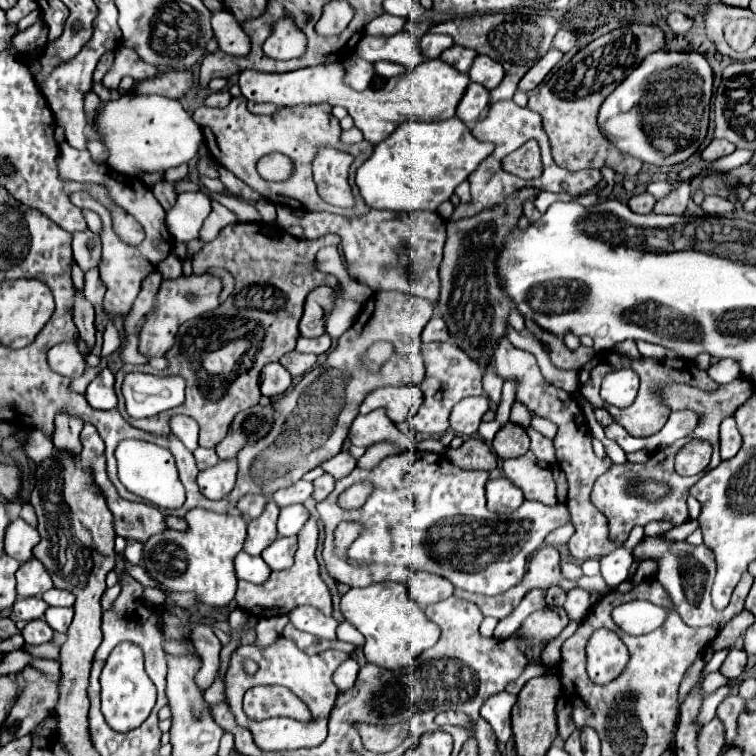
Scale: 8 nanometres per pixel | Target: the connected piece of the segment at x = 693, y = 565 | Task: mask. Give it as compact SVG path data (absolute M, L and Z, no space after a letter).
M661 535L655 537L643 537L637 547L633 549L633 557L637 561L645 561L645 559L653 559L657 563L657 583L661 583L671 599L673 609L679 613L679 617L689 625L689 627L703 627L703 625L711 625L711 627L725 627L725 623L735 617L737 613L743 611L745 605L745 597L751 589L753 577L749 573L741 575L741 581L737 583L732 597L731 603L723 609L717 611L711 603L711 585L713 585L713 577L715 577L715 557L713 551L705 545L691 545L687 541L673 541L673 539L663 539Z

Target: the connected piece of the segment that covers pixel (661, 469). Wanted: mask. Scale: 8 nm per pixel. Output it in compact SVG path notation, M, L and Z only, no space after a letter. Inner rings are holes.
M685 439L675 441L669 449L661 449L651 453L651 459L647 463L625 463L625 465L613 465L613 469L609 469L605 475L601 475L595 485L593 485L593 503L597 505L599 511L605 513L605 517L609 519L609 527L611 527L611 535L617 541L625 541L629 531L633 529L633 525L645 525L649 521L671 521L675 525L681 525L689 519L687 515L687 497L689 497L689 487L695 485L697 475L693 477L681 477L675 471L675 455L681 451L681 447L685 445ZM641 483L663 483L669 485L669 493L665 497L661 497L659 501L649 501L641 495L637 495L635 491L631 491L629 487L641 485Z

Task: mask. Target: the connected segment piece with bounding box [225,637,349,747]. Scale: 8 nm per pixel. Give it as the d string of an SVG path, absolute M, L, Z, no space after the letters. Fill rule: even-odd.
M279 637L273 645L261 649L257 645L243 645L239 647L231 659L229 659L229 669L227 669L227 675L225 675L225 695L227 695L227 701L231 705L231 711L237 719L237 723L241 727L251 727L253 721L243 713L243 707L241 707L241 701L243 701L243 693L255 685L289 685L289 689L309 707L311 711L311 721L309 723L301 723L303 727L307 727L313 737L309 741L307 747L315 747L319 745L323 739L325 739L325 727L327 727L327 719L329 719L329 711L333 709L333 703L335 703L335 697L339 693L337 685L333 683L333 673L337 671L337 667L349 659L347 653L343 651L335 651L335 649L329 649L329 651L323 651L323 653L317 653L317 655L307 655L303 653L291 639L285 639L285 637ZM241 659L253 659L257 661L259 665L259 671L255 675L245 675L243 669L241 669Z

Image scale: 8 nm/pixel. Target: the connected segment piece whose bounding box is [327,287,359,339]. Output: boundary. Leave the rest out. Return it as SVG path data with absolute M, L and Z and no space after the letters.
M335 287L333 299L335 299L335 307L327 321L327 333L331 335L331 339L339 339L357 319L359 303L349 301L349 299L339 299L339 287Z

